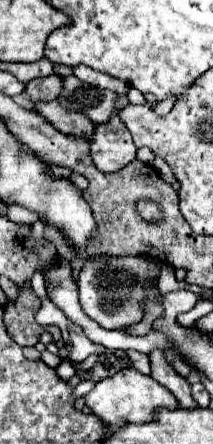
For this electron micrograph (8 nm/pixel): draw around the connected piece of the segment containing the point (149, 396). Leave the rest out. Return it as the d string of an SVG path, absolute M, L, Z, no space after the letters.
M124 368L114 372L108 378L102 378L94 384L92 392L88 392L84 396L86 406L104 422L104 424L126 424L126 422L134 422L134 424L142 424L142 422L150 422L152 420L152 410L162 406L162 408L178 408L176 398L172 398L172 394L158 382L154 382L150 376L140 374L134 368Z

